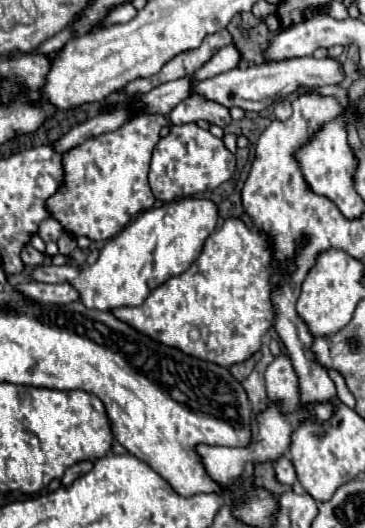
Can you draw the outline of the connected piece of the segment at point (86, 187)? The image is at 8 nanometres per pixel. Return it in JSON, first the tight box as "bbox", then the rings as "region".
{"bbox":[46,114,168,242],"region":[[[140,114],[122,124],[114,132],[106,132],[100,136],[92,136],[86,142],[70,148],[62,156],[62,168],[64,168],[64,178],[58,190],[46,200],[46,210],[50,216],[62,224],[66,232],[72,236],[86,236],[90,240],[102,242],[110,240],[116,236],[134,214],[148,210],[154,206],[156,198],[152,196],[152,190],[148,188],[148,168],[150,168],[150,156],[154,146],[160,140],[160,130],[168,124],[166,116],[162,114]]]}

